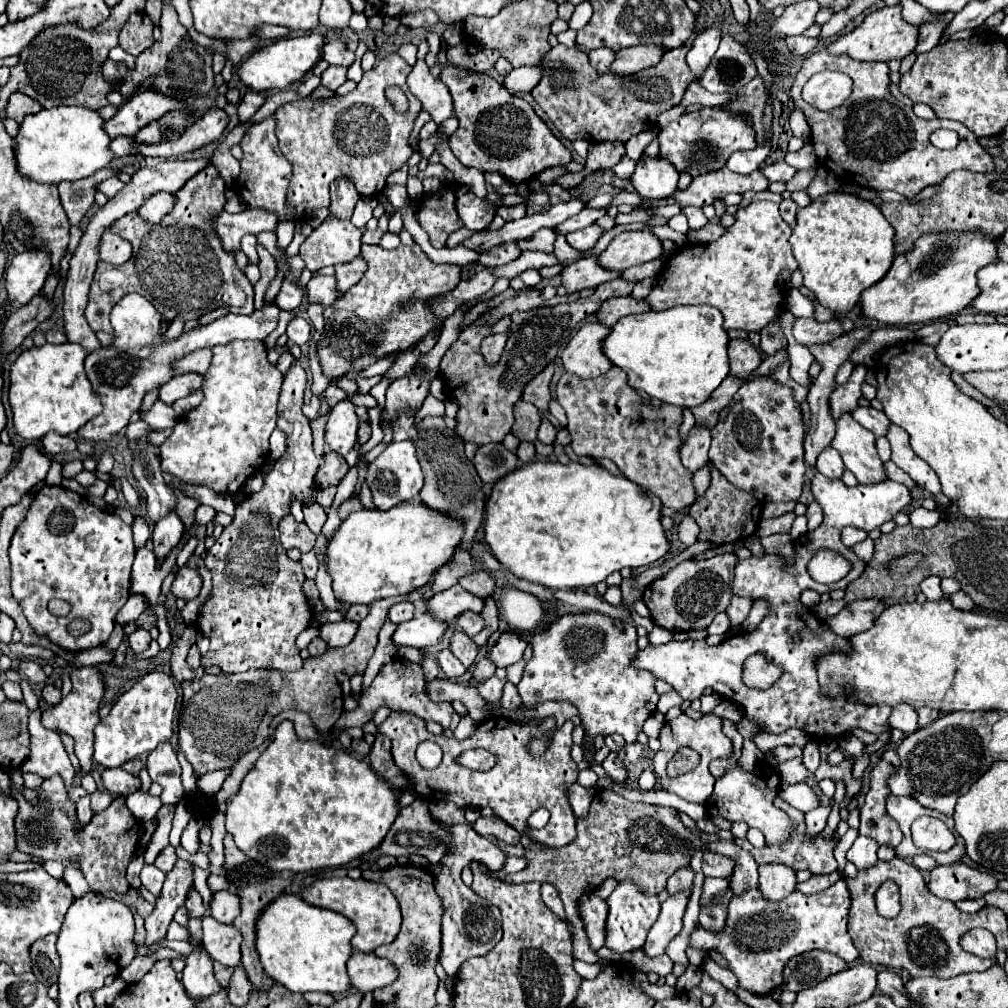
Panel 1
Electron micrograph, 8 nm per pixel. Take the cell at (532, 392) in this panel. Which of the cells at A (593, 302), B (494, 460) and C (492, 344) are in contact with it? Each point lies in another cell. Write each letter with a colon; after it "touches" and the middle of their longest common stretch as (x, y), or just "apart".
A: touches (534, 377)
B: apart
C: apart

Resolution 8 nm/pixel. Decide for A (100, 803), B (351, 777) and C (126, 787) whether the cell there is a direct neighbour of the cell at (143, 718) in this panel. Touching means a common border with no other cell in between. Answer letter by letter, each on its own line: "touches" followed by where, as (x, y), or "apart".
A: apart
B: apart
C: touches (113, 767)

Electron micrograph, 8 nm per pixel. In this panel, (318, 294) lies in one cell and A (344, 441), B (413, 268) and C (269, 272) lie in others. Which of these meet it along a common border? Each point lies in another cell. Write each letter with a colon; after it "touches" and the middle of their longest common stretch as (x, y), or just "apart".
A: apart
B: touches (332, 302)
C: apart

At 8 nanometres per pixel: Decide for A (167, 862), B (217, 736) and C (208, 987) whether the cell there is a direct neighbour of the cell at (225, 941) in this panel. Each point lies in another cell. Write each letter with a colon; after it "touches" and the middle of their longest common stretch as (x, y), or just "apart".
A: apart
B: apart
C: touches (208, 953)

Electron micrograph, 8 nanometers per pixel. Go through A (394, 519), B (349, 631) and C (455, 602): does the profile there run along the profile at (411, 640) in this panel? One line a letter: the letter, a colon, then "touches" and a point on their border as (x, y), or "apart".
A: apart
B: apart
C: touches (436, 618)

